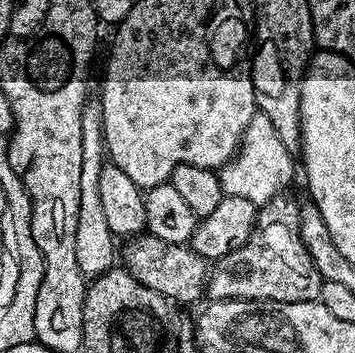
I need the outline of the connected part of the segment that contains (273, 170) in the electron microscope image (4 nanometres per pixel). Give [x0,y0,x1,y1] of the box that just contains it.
[219,113,293,205]

